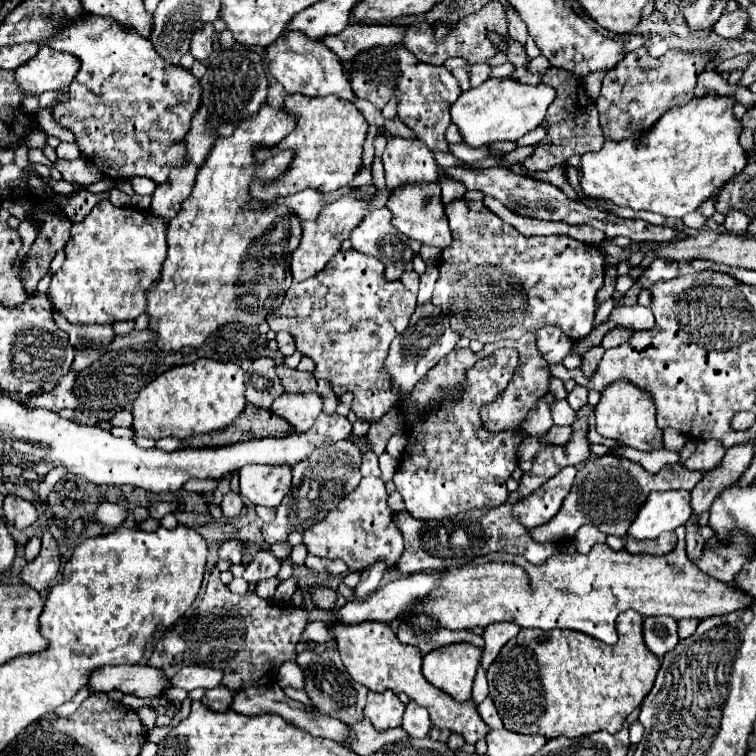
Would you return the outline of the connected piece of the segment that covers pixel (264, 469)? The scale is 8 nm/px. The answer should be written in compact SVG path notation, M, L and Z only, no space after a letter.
M246 465L238 475L242 497L264 507L278 507L292 485L292 467L288 465Z

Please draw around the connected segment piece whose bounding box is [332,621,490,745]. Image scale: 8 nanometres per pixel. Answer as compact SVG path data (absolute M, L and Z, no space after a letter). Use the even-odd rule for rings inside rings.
M368 621L368 625L334 625L332 635L338 641L342 663L356 683L368 687L370 691L392 689L394 693L406 693L410 699L418 701L418 705L424 705L428 709L434 727L458 733L466 739L466 743L474 745L478 739L484 739L488 735L490 727L482 721L474 699L460 703L448 697L444 691L430 685L420 669L422 667L420 649L414 645L400 643L392 625L378 621Z

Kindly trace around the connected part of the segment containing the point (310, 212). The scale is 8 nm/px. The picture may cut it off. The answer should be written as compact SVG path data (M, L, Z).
M304 189L292 197L284 197L284 205L288 205L294 213L298 213L300 219L316 221L320 217L320 211L326 207L324 195L316 189Z

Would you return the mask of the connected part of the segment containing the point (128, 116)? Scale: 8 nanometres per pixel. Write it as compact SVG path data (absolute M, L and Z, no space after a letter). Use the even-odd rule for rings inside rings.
M84 15L78 23L68 25L68 29L60 31L60 35L46 43L52 49L76 55L82 63L70 83L70 101L56 105L54 117L62 127L76 133L82 155L90 159L104 177L128 179L144 175L156 185L162 185L168 181L170 169L188 165L184 137L190 131L190 123L202 103L200 81L188 69L168 63L156 53L148 39L136 37L136 33L124 33L124 29L120 29L116 21L108 21L108 17Z

